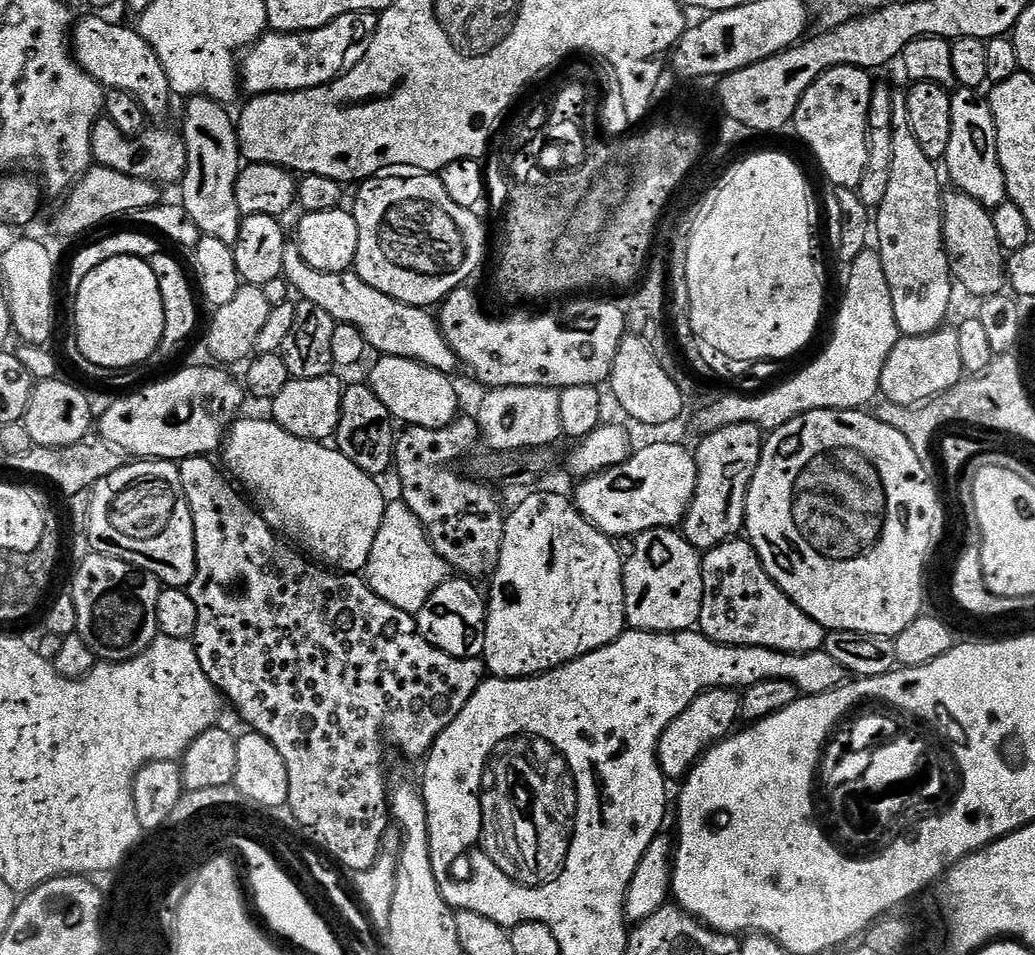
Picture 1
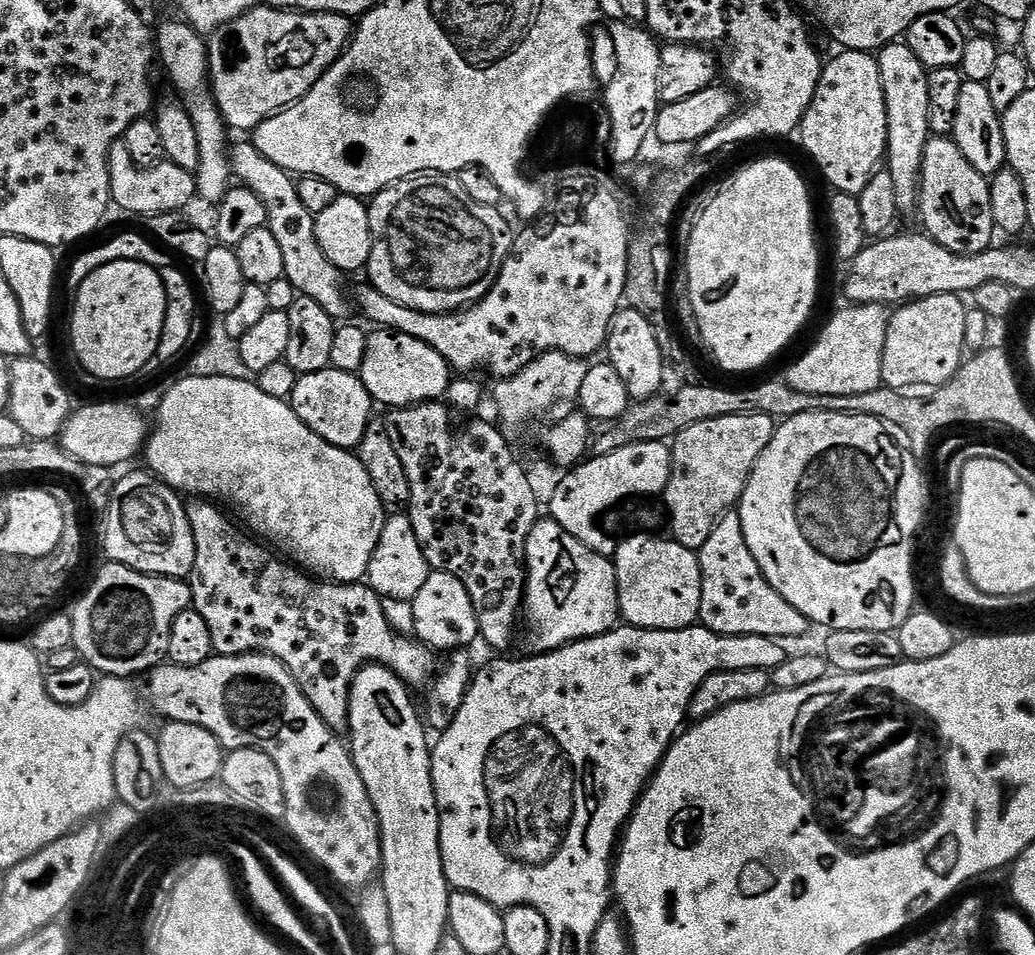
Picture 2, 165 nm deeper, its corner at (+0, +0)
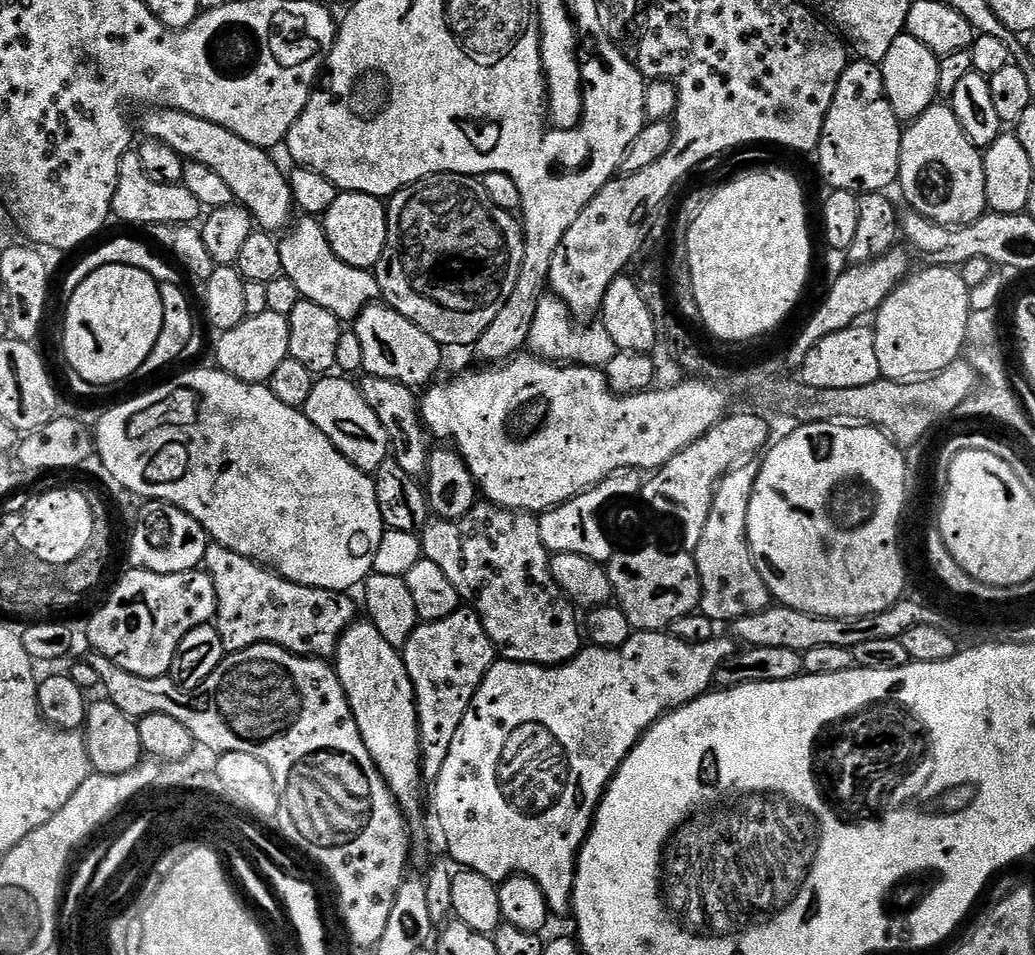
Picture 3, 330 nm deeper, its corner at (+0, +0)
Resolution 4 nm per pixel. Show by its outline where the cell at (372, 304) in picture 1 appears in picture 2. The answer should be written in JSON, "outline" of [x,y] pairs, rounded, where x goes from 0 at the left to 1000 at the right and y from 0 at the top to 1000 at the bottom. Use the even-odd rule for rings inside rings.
{"outline":[[[242,149],[223,152],[222,171],[225,185],[235,196],[245,199],[245,203],[249,203],[257,216],[257,237],[272,261],[274,292],[286,301],[289,309],[303,312],[303,316],[307,316],[307,320],[311,320],[311,325],[315,325],[322,335],[331,336],[335,332],[332,330],[336,327],[336,318],[338,323],[338,306],[332,303],[334,289],[319,274],[319,270],[315,270],[315,266],[311,266],[305,248],[305,228],[300,224],[300,220],[296,220],[296,216],[292,216],[286,188],[276,178],[265,174],[265,170],[261,170],[261,165],[257,165],[257,161],[253,161],[253,157]]]}

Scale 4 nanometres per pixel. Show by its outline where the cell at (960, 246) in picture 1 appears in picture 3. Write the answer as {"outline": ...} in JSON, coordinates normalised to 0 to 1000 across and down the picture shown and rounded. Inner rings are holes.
{"outline":[[[905,107],[872,135],[870,145],[868,198],[880,221],[910,237],[929,239],[955,222],[953,178],[948,156],[937,149],[922,115]]]}

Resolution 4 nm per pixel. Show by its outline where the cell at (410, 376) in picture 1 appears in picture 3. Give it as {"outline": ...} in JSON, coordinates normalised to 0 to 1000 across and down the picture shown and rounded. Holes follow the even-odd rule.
{"outline":[[[357,318],[356,323],[344,332],[342,346],[350,358],[351,388],[355,393],[388,400],[399,408],[409,407],[424,395],[421,393],[425,390],[430,365],[423,358],[419,358],[419,354],[415,354],[412,346],[404,346],[400,337],[388,333],[388,329],[385,329],[374,318]]]}

